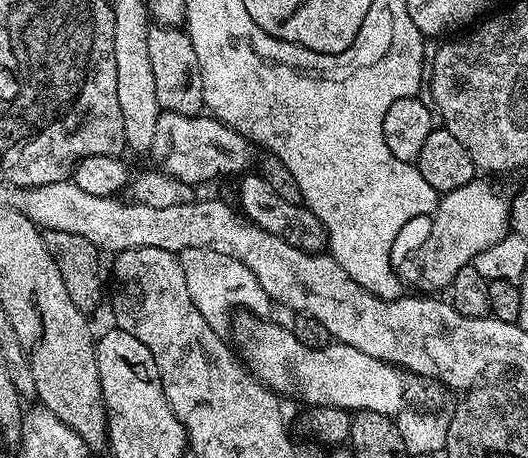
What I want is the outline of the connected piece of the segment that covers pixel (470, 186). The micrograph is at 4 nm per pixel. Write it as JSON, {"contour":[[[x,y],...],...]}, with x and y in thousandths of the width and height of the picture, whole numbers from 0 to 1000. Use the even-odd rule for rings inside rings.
{"contour":[[[898,393],[841,426],[820,461],[816,483],[805,522],[784,541],[782,557],[754,566],[748,576],[761,618],[786,624],[794,638],[841,635],[862,611],[869,585],[890,579],[915,541],[945,533],[968,502],[968,450],[922,400]]]}

